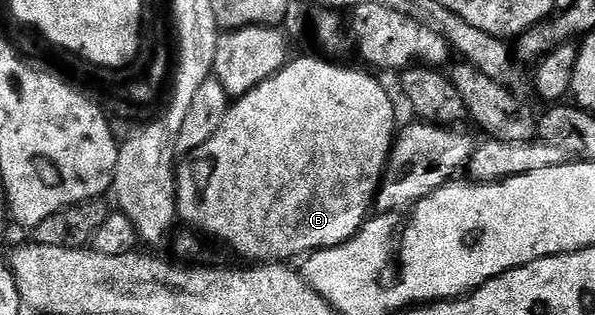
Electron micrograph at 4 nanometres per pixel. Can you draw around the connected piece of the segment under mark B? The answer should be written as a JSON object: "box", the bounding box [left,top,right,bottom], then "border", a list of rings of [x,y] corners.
{"box":[175,58,397,264],"border":[[[299,58],[296,60],[288,61],[287,65],[282,66],[273,76],[269,76],[269,80],[265,80],[261,84],[257,84],[257,88],[250,90],[248,94],[241,95],[240,98],[234,99],[227,107],[227,115],[225,120],[221,120],[221,128],[217,128],[217,132],[213,132],[213,136],[209,136],[209,140],[205,140],[205,144],[201,144],[201,148],[191,151],[178,163],[177,173],[175,176],[175,204],[177,207],[177,214],[180,219],[183,218],[188,222],[191,227],[196,231],[204,230],[211,238],[216,238],[219,242],[224,242],[229,249],[235,254],[240,254],[241,257],[247,258],[243,260],[250,260],[255,264],[279,264],[284,260],[291,260],[287,258],[295,258],[300,256],[306,256],[316,250],[327,250],[330,246],[340,246],[341,243],[349,241],[355,234],[359,233],[359,229],[363,227],[363,223],[367,221],[369,215],[373,210],[373,203],[375,195],[379,193],[379,183],[383,181],[383,169],[387,166],[387,157],[391,154],[391,148],[395,145],[397,137],[397,125],[395,126],[395,106],[391,103],[391,98],[387,95],[387,90],[374,78],[374,73],[363,70],[350,70],[347,66],[338,66],[335,60],[328,60],[323,58]]]}

